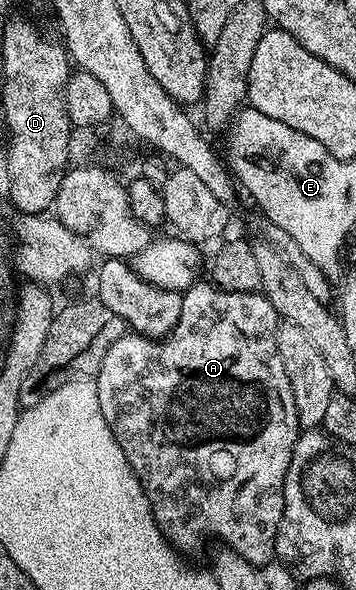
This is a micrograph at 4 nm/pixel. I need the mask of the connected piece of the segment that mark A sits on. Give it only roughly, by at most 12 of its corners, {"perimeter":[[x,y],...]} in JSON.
{"perimeter":[[199,281],[100,413],[179,552],[275,558],[300,434],[279,322]]}

